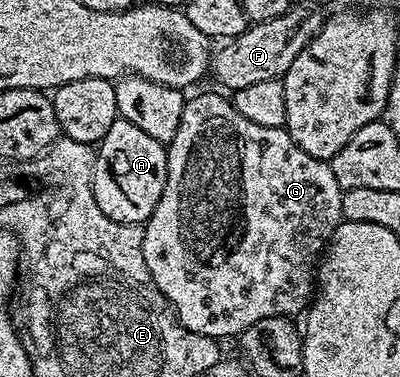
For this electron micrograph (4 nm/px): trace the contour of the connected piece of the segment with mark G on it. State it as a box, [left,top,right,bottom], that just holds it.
[142,94,344,341]

